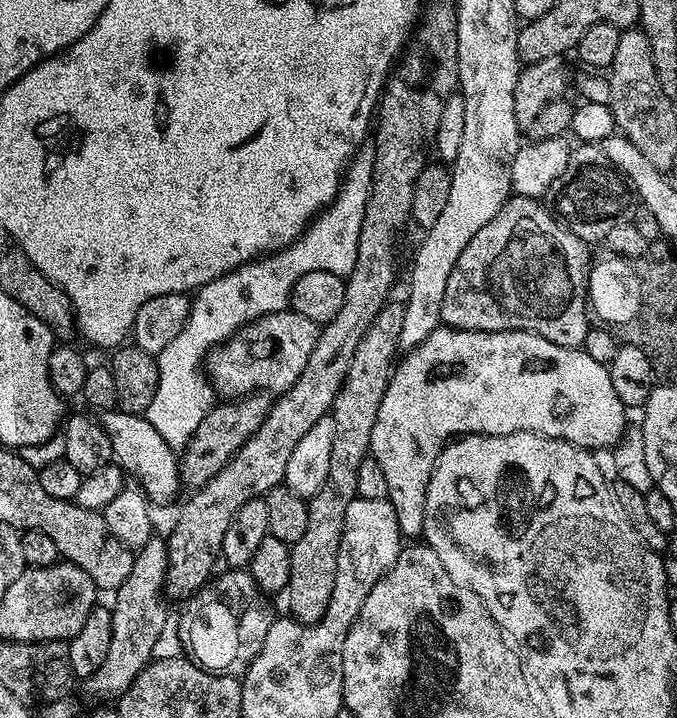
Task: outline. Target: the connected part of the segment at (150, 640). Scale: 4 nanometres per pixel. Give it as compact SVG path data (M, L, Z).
M163 539L147 540L132 557L130 575L122 586L115 589L116 601L110 604L114 634L110 634L110 651L102 666L94 670L84 681L84 688L92 696L112 696L119 698L138 674L152 660L154 642L158 634L170 623L166 601L166 581L168 579L168 545Z

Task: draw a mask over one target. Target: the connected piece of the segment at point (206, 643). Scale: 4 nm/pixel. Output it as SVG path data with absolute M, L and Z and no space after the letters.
M224 570L218 576L185 603L189 604L178 619L180 643L183 651L207 672L240 678L252 665L254 658L258 658L274 613L268 605L269 597L256 587L251 571Z

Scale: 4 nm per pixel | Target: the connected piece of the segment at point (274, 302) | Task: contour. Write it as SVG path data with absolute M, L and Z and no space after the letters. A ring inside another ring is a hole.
M364 148L353 157L352 163L348 166L344 179L341 181L339 194L312 221L311 225L305 228L300 239L295 240L288 247L282 248L278 252L265 254L251 260L249 264L235 268L233 272L226 273L222 278L212 280L209 284L203 284L191 297L192 313L188 316L186 326L182 326L182 334L178 334L178 338L174 338L174 342L168 343L166 350L155 353L156 365L158 366L158 386L154 390L154 398L146 413L150 426L154 426L154 430L158 430L158 434L162 434L162 438L166 438L170 447L177 450L185 449L191 442L193 434L198 430L199 423L217 403L218 396L214 391L213 381L208 379L205 369L202 367L213 348L223 344L237 330L246 324L251 324L259 316L268 316L271 312L285 311L289 307L292 291L298 282L298 278L302 278L307 272L326 270L345 278L352 273L358 254L358 240L361 238L362 224L365 221L366 204L369 200L369 194L372 192L374 156L375 151L373 149Z

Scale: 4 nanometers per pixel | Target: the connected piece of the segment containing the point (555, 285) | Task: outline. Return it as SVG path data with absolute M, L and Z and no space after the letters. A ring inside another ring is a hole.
M513 195L497 216L470 238L454 270L450 270L443 323L467 332L536 332L558 346L580 348L590 327L588 248L539 199Z

